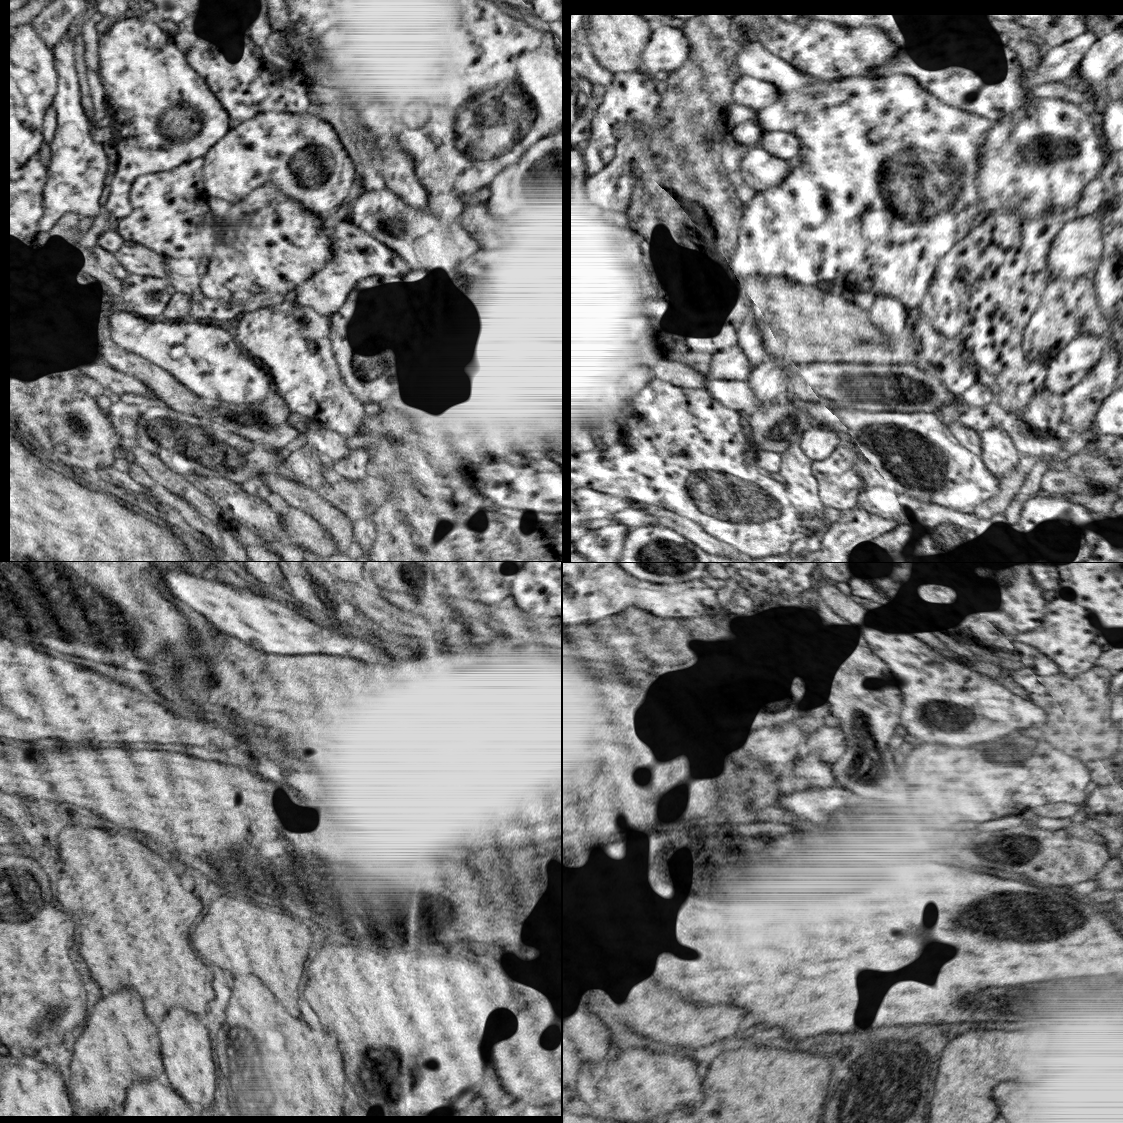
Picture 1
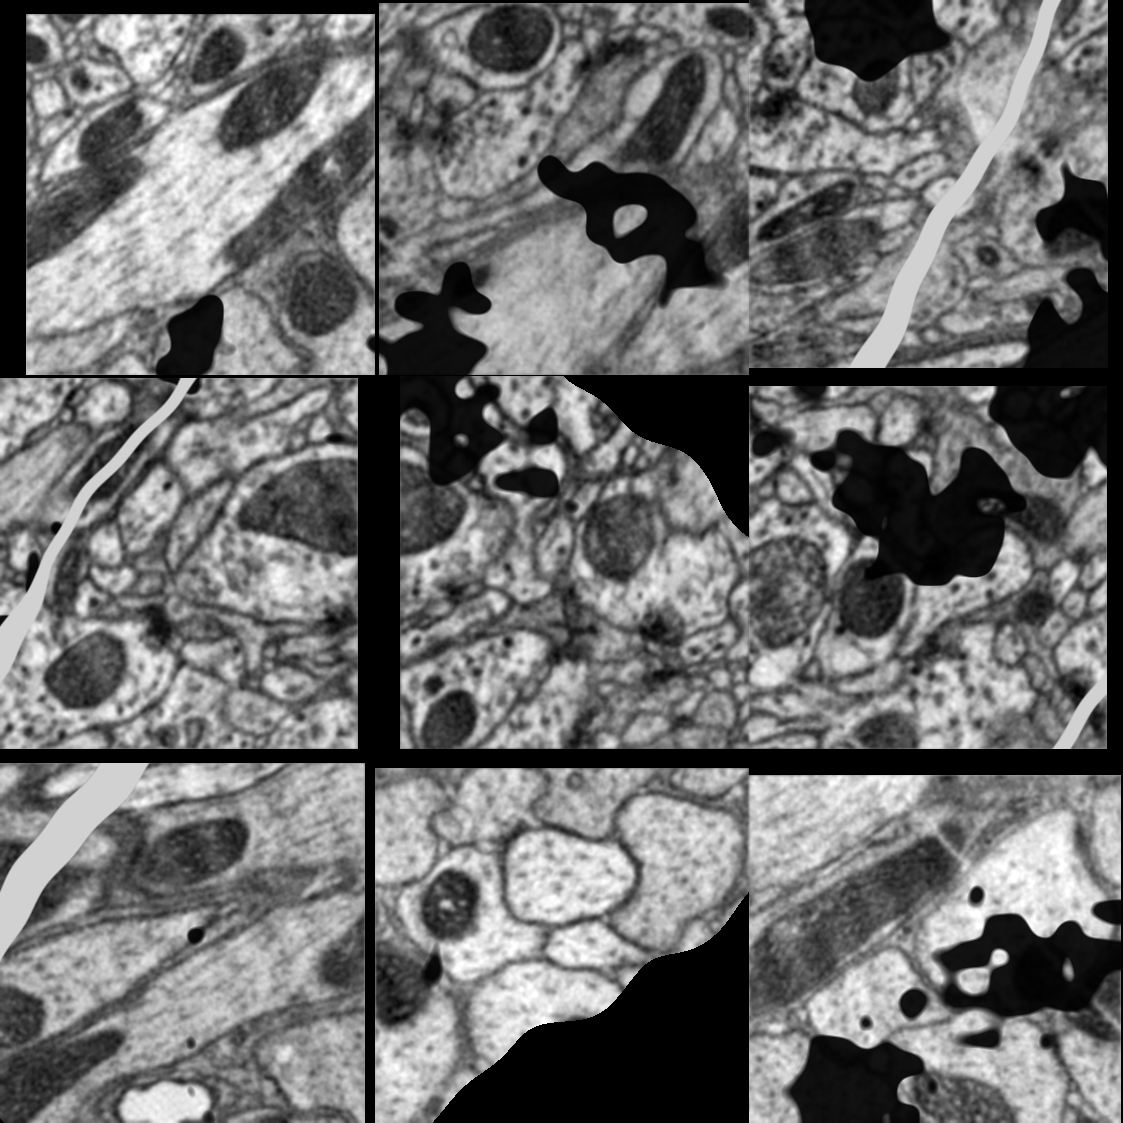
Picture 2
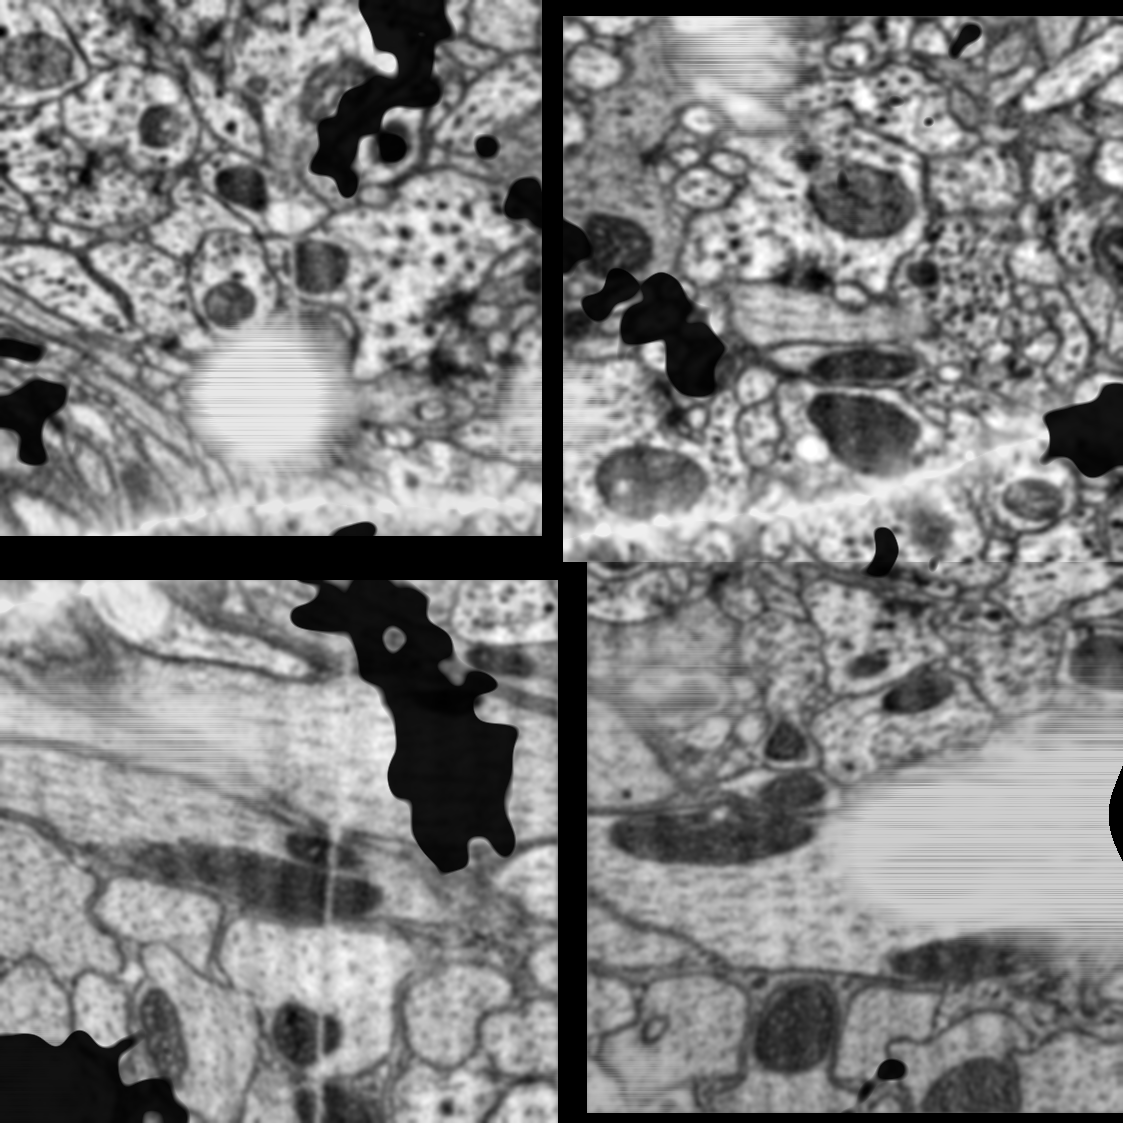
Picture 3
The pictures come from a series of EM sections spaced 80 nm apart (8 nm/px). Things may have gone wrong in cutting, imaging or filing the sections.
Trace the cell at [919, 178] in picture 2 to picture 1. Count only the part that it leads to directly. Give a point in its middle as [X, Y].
[332, 444]

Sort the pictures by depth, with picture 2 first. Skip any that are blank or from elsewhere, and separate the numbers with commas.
2, 1, 3

